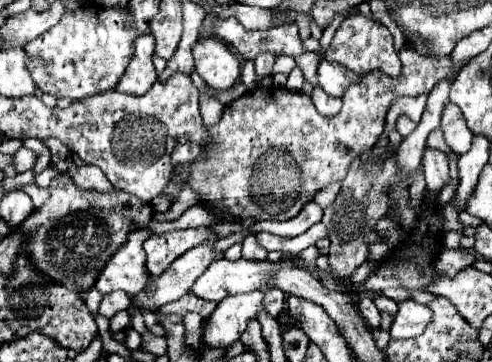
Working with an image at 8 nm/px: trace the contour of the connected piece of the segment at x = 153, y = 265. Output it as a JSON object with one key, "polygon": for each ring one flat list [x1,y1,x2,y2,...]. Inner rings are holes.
{"polygon":[[184,229,184,231,172,231,168,235,152,235,144,241,144,251,146,251,146,267,152,275,160,275,166,271,168,263,184,255,190,247,206,241,206,239,216,239,216,235,206,229]]}

